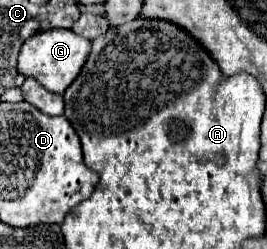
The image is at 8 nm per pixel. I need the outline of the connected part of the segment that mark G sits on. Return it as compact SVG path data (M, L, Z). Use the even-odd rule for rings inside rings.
M70 29L42 31L24 41L18 57L18 73L24 77L34 77L48 91L64 93L66 87L76 79L82 65L86 63L88 53L90 53L90 41L72 33Z

